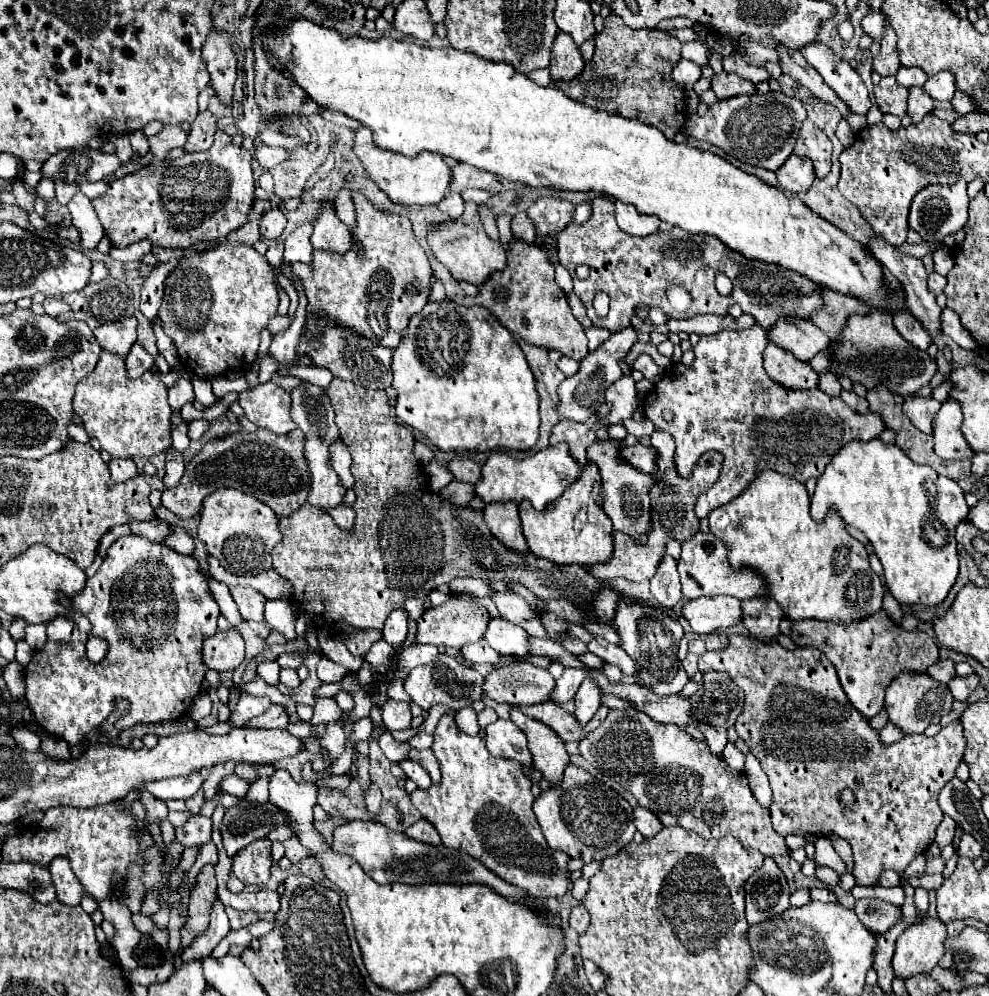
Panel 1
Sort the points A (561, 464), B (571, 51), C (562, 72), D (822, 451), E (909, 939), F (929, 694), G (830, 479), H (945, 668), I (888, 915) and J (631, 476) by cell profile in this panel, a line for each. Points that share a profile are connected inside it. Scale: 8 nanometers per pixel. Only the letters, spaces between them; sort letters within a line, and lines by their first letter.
A
B C
D
E
F
G
H
I
J

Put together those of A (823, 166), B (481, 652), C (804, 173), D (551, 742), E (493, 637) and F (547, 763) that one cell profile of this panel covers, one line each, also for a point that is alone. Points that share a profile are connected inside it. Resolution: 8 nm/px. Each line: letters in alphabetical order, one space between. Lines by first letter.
A
B
C
D F
E

